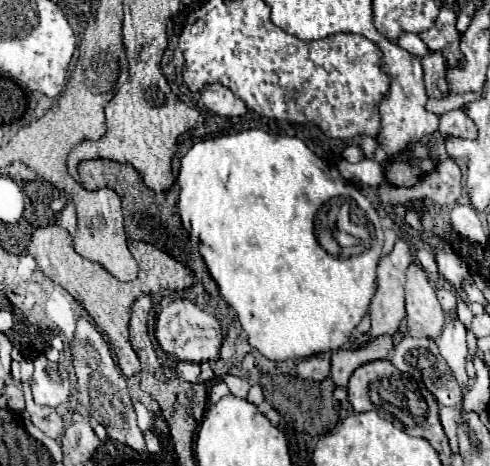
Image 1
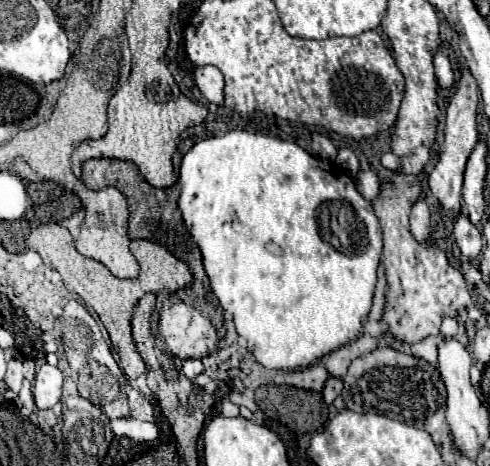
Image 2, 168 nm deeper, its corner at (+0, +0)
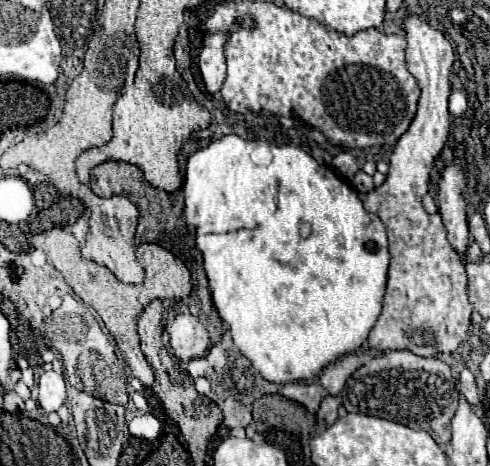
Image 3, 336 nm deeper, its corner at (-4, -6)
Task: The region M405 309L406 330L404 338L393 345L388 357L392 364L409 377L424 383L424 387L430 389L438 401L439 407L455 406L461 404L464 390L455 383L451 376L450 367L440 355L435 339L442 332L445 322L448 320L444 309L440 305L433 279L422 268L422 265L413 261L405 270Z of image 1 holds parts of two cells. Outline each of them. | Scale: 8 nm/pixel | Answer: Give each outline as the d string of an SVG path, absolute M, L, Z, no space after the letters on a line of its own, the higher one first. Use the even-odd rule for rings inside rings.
M413 261L405 270L406 334L412 338L437 339L448 320L440 305L433 279Z
M406 333L403 335L404 338L400 340L400 344L398 344L398 340L394 343L392 352L388 357L392 364L400 372L424 383L424 387L430 389L430 392L438 401L439 407L461 404L464 390L459 387L458 383L455 383L454 377L451 376L450 367L447 367L446 361L440 355L435 339L412 338Z

